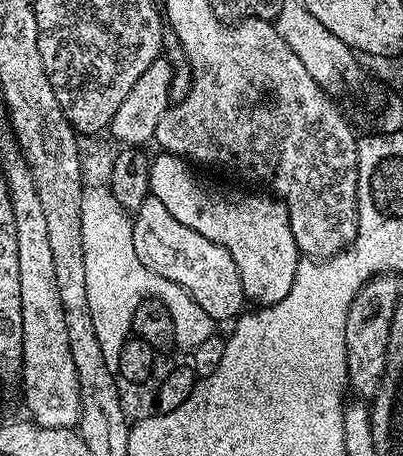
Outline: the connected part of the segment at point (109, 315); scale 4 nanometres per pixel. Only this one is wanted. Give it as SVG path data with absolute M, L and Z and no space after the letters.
M87 185L82 192L80 200L80 224L83 232L85 279L87 281L88 309L92 314L93 327L96 328L96 337L100 342L100 353L104 355L104 364L108 368L117 371L120 364L120 352L124 344L132 337L132 316L136 316L136 308L145 298L158 298L171 313L172 322L176 326L175 347L180 351L192 352L200 348L200 344L208 337L216 334L216 319L208 316L196 300L180 284L176 284L167 278L161 278L156 272L149 270L143 264L138 255L138 243L136 241L136 226L131 215L120 204L116 204L116 198L112 196L109 185L102 186Z

